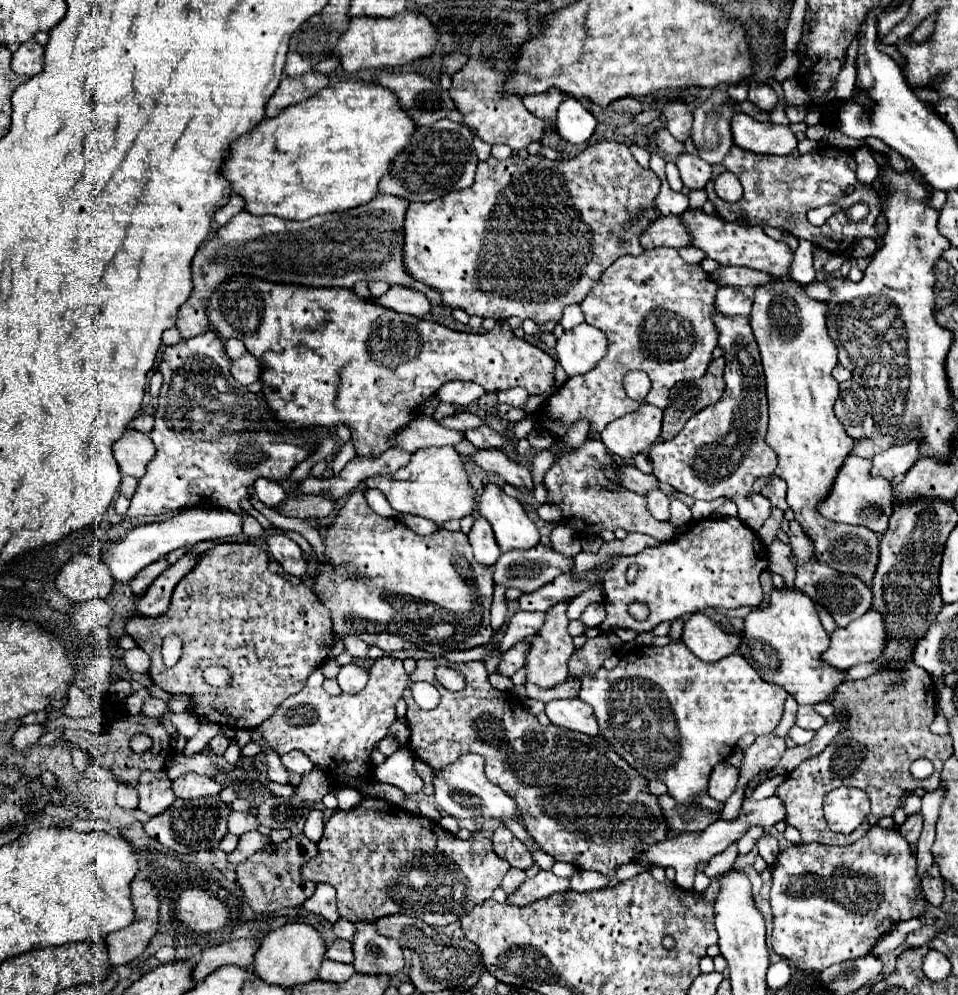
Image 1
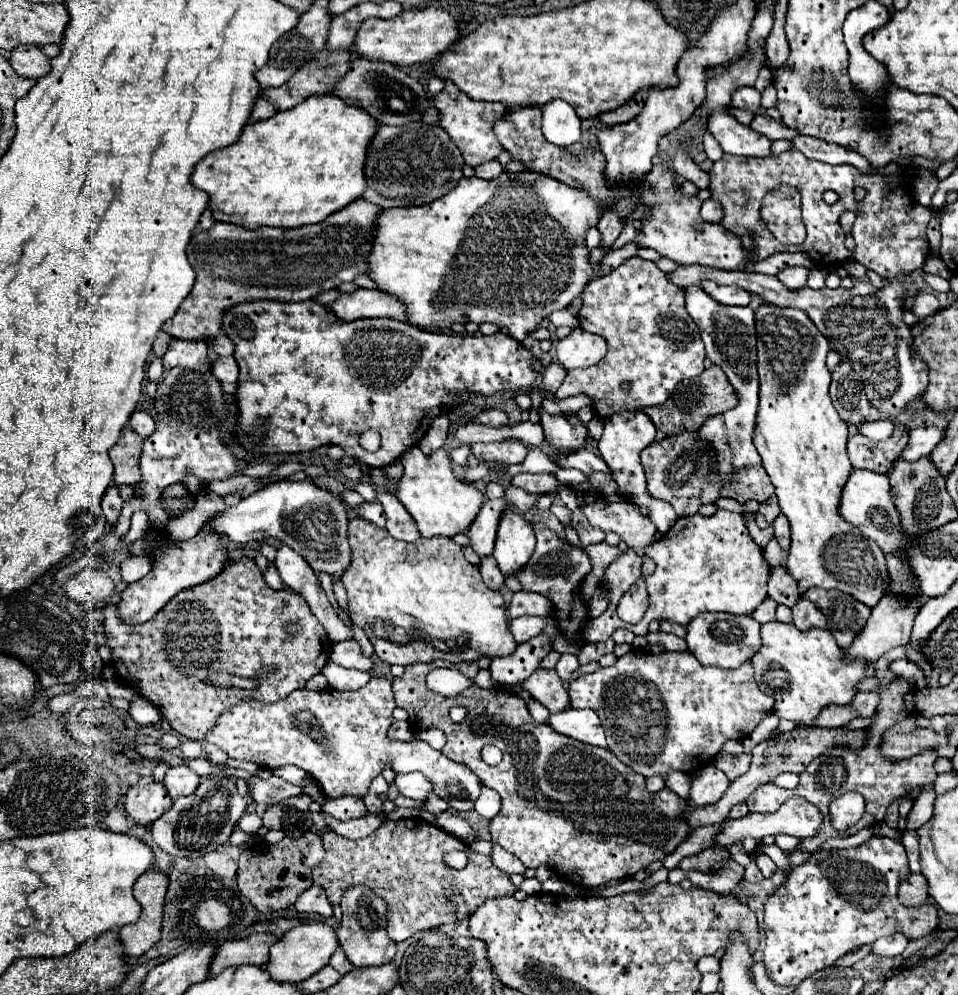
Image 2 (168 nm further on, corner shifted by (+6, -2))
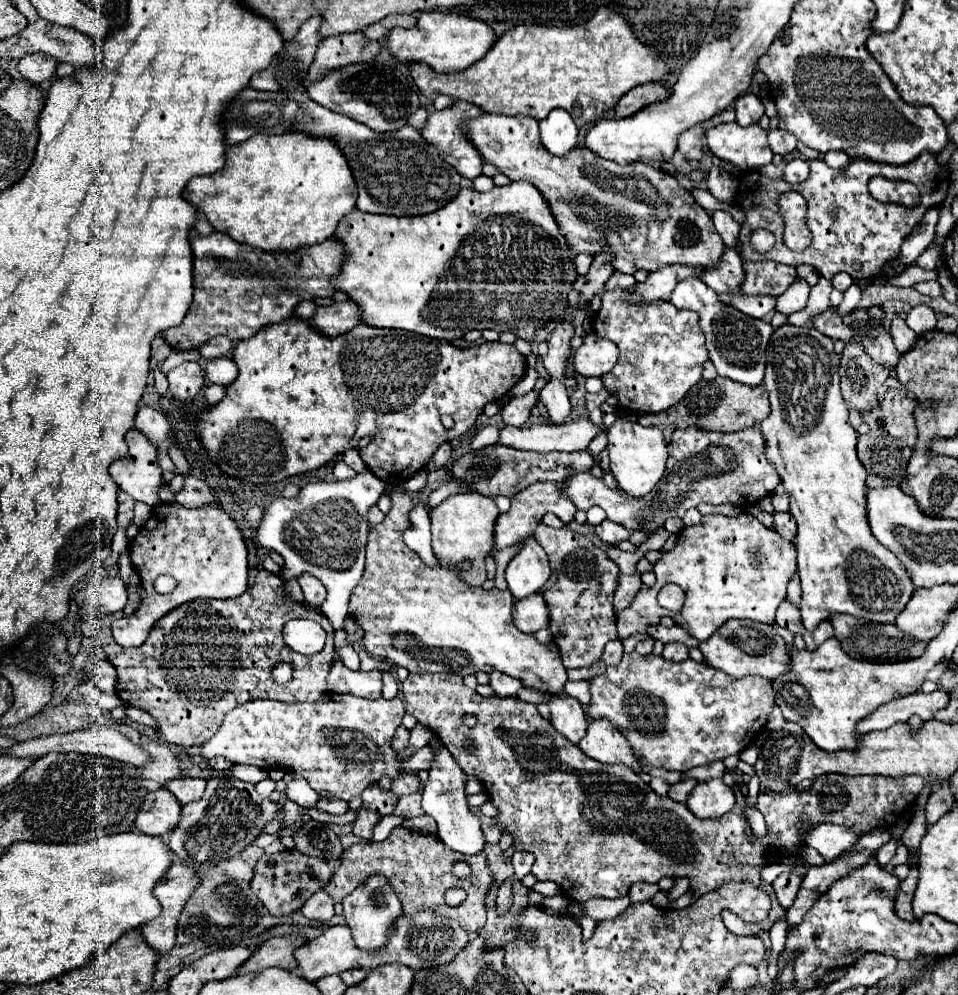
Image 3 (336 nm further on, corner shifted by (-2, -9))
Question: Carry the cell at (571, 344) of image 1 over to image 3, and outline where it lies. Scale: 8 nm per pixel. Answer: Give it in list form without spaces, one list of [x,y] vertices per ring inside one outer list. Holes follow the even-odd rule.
[[[590,333],[584,337],[584,343],[574,353],[572,363],[576,371],[584,377],[602,377],[608,371],[612,371],[616,359],[618,359],[618,347],[612,341],[602,339],[596,333]]]

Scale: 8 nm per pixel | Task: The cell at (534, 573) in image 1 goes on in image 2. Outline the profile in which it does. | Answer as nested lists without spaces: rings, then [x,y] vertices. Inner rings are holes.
[[[536,524],[536,550],[528,564],[514,572],[512,576],[522,584],[522,590],[526,592],[540,592],[550,596],[558,604],[558,622],[560,630],[566,638],[582,642],[582,626],[586,624],[586,602],[580,598],[580,582],[582,578],[592,570],[592,564],[582,548],[570,546],[564,538],[558,538],[552,530],[548,530],[544,524]]]

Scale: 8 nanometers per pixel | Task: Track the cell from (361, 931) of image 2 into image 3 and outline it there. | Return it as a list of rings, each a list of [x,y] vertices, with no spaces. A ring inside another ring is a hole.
[[[378,873],[378,875],[370,875],[362,885],[358,885],[358,887],[342,901],[342,905],[344,905],[346,925],[350,927],[354,941],[360,945],[360,949],[366,949],[366,951],[380,949],[380,947],[386,943],[386,937],[390,937],[392,923],[394,923],[394,921],[400,917],[400,913],[402,913],[402,907],[400,907],[400,901],[398,901],[394,889],[390,887],[388,879],[382,877],[380,873]]]

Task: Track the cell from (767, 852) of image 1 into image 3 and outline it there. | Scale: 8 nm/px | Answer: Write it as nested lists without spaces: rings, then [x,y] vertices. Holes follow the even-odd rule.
[[[782,873],[772,885],[774,885],[780,905],[784,909],[790,909],[790,905],[794,903],[794,897],[798,895],[798,889],[802,885],[802,877],[796,873]]]

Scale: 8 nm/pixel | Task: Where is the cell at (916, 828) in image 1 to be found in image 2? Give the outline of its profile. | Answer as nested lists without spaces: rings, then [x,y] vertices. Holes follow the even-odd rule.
[[[924,790],[914,800],[914,806],[906,818],[906,830],[918,830],[922,824],[926,824],[932,818],[932,808],[934,808],[934,792]]]

